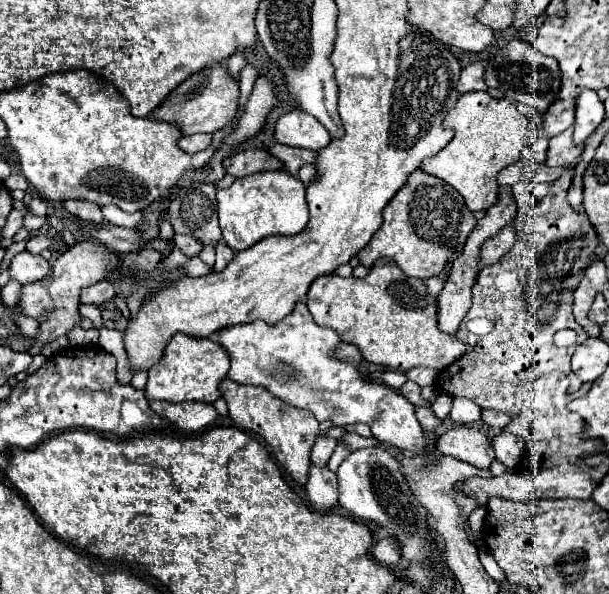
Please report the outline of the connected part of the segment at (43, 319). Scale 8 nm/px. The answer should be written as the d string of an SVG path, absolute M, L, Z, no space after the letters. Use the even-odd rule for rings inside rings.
M79 241L75 247L67 249L55 259L55 275L49 275L41 281L27 283L21 287L21 299L17 303L17 311L25 317L31 317L39 323L39 335L31 339L31 347L27 353L39 355L45 343L51 343L69 333L75 325L79 325L79 293L83 287L99 283L101 279L109 279L111 271L119 267L121 253L111 251L107 245L97 241Z

